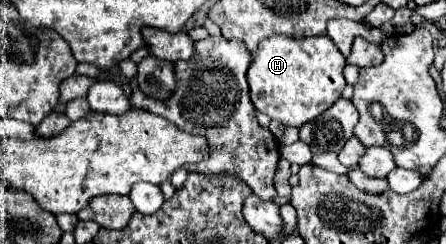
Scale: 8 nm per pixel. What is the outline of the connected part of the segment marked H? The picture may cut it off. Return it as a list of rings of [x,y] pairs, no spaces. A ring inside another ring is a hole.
[[[327,35],[309,39],[267,37],[253,53],[253,61],[247,71],[251,101],[255,109],[263,111],[271,119],[289,127],[301,127],[319,117],[341,97],[345,89],[343,67],[345,57],[335,49]]]

